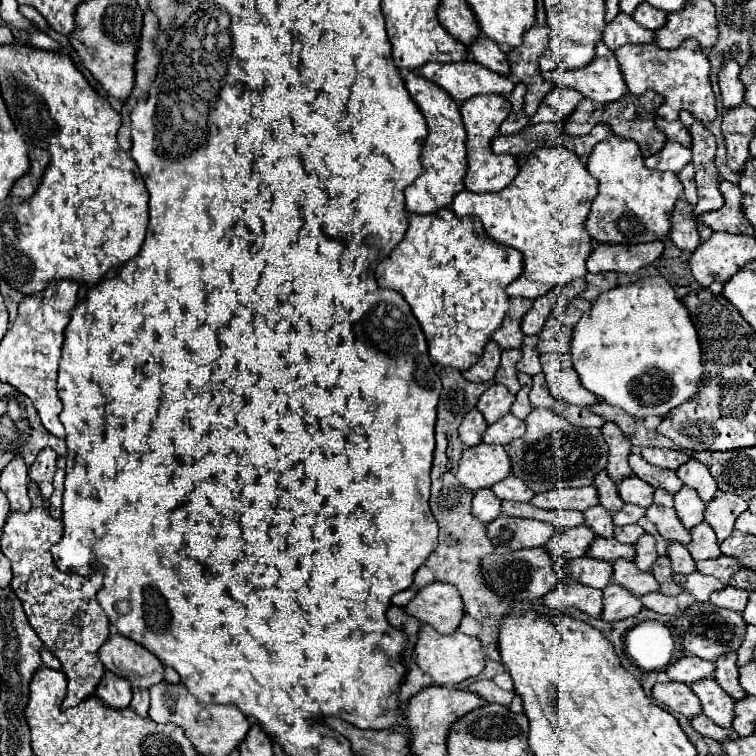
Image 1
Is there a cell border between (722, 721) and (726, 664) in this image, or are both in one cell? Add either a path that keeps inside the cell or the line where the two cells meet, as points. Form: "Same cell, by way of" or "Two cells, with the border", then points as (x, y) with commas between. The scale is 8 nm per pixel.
Two cells, with the border (714, 678), (714, 680), (717, 683), (719, 683), (719, 685), (733, 699), (736, 699), (736, 701)

